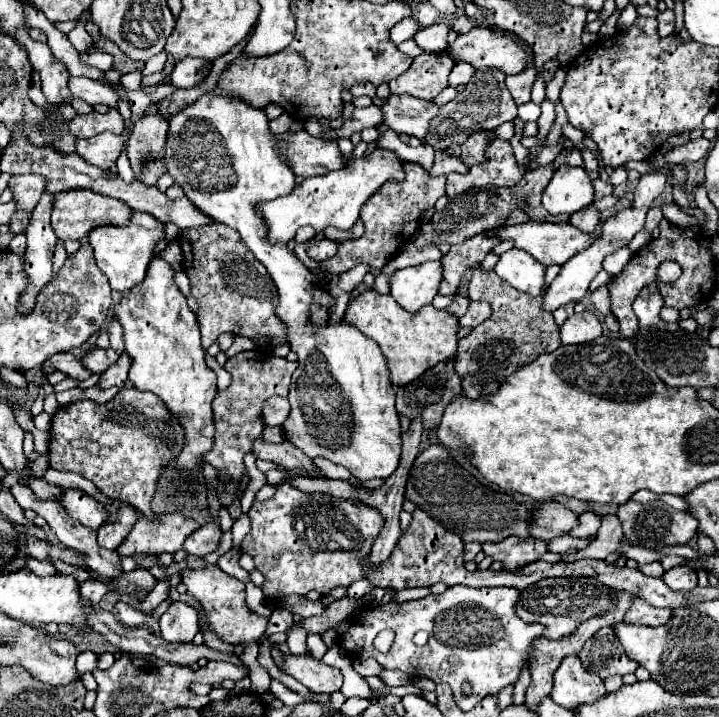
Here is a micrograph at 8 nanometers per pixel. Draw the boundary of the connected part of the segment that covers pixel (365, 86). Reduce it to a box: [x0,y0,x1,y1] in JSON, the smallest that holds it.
[350,82,376,98]

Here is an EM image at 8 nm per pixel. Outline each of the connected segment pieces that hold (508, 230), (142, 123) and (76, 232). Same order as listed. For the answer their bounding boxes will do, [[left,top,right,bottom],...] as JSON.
[[497,223,599,267],[127,115,169,185],[51,189,131,239]]

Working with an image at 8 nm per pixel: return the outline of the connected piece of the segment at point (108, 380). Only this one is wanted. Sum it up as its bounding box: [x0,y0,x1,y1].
[99,353,131,389]

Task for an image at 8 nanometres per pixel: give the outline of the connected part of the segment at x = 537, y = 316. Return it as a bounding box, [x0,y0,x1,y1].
[455,267,559,399]

